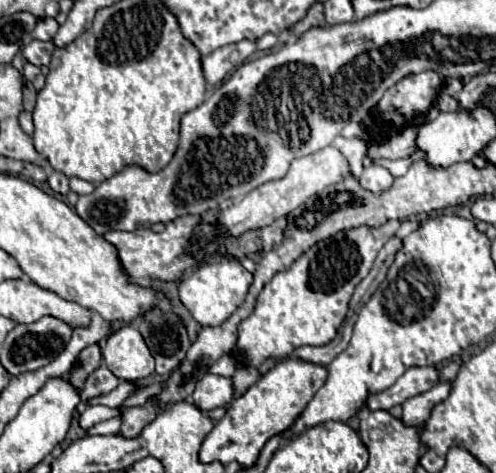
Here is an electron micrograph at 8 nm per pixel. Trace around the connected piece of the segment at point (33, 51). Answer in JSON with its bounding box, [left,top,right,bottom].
[23,40,55,66]

